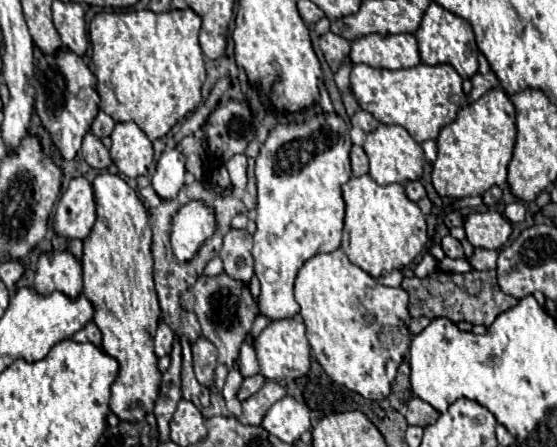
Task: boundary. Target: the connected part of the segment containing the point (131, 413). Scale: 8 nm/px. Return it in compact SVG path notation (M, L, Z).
M102 172L94 180L94 194L98 206L98 220L92 234L84 240L84 256L82 256L82 270L84 270L84 296L94 304L94 322L102 330L102 348L110 356L120 362L120 372L116 382L112 384L112 398L110 408L112 412L126 422L142 420L148 412L152 412L154 402L158 398L160 388L160 370L158 358L154 354L154 332L160 320L160 306L154 290L152 280L152 230L148 224L148 214L144 204L140 202L134 188L130 188L120 176Z

